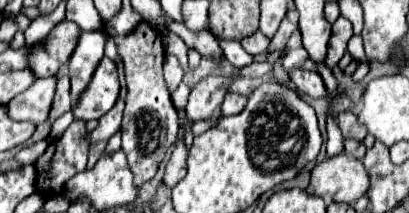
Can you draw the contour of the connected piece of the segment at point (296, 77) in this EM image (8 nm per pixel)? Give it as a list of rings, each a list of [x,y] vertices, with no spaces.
[[[294,70],[290,74],[290,80],[296,84],[296,88],[310,98],[322,98],[326,96],[326,86],[324,80],[318,72],[306,72],[306,70]]]

